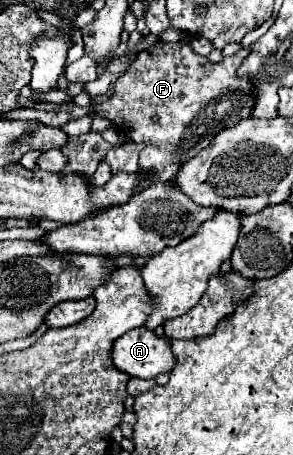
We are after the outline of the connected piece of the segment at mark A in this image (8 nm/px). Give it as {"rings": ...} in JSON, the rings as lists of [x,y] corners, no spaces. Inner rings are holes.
{"rings":[[[145,327],[131,329],[113,343],[113,363],[129,377],[153,379],[161,373],[169,373],[175,361],[171,341],[157,337]]]}

